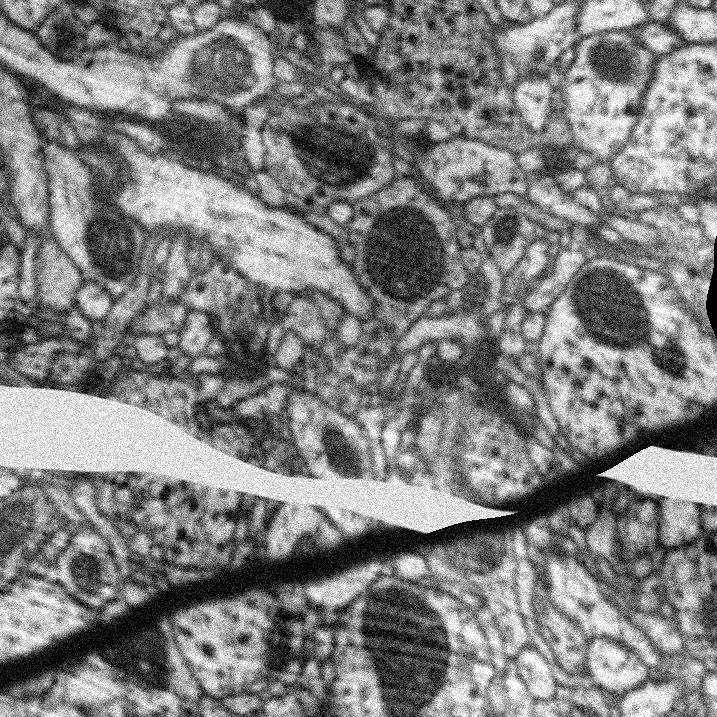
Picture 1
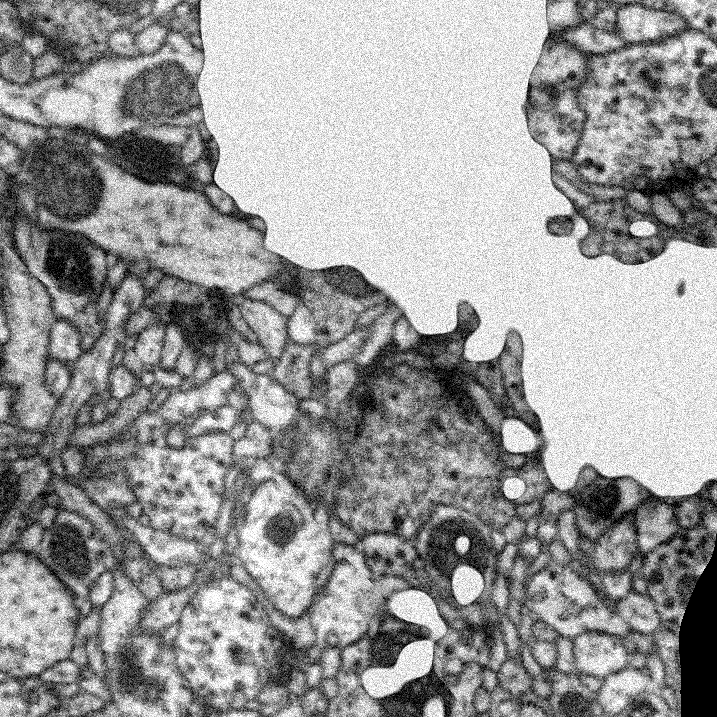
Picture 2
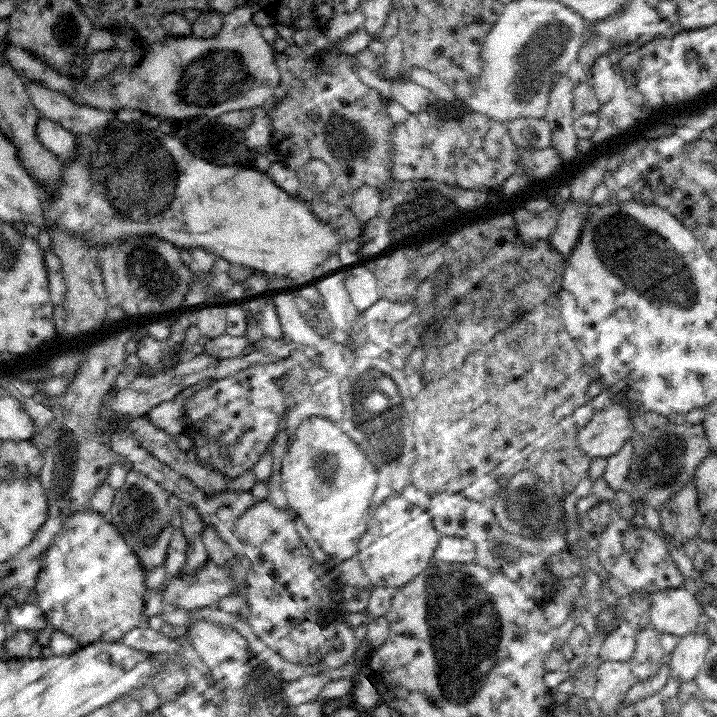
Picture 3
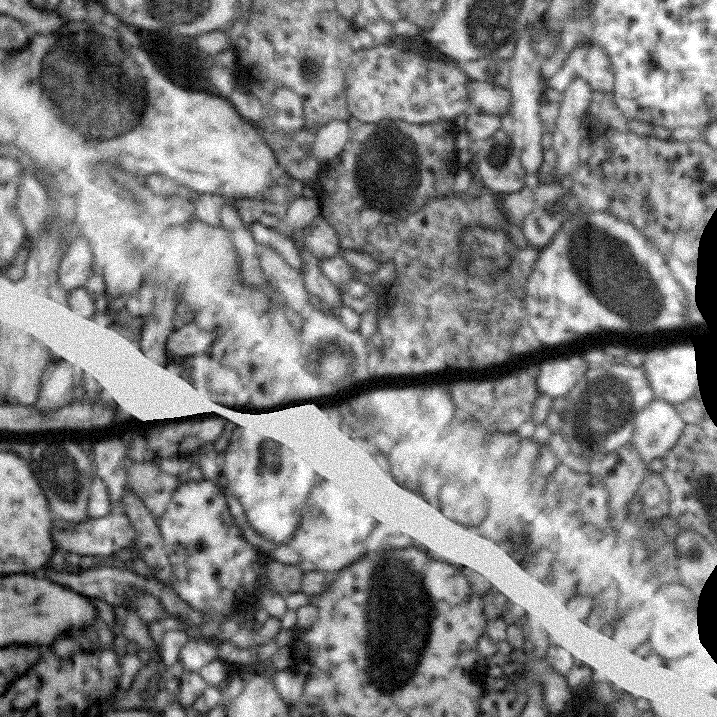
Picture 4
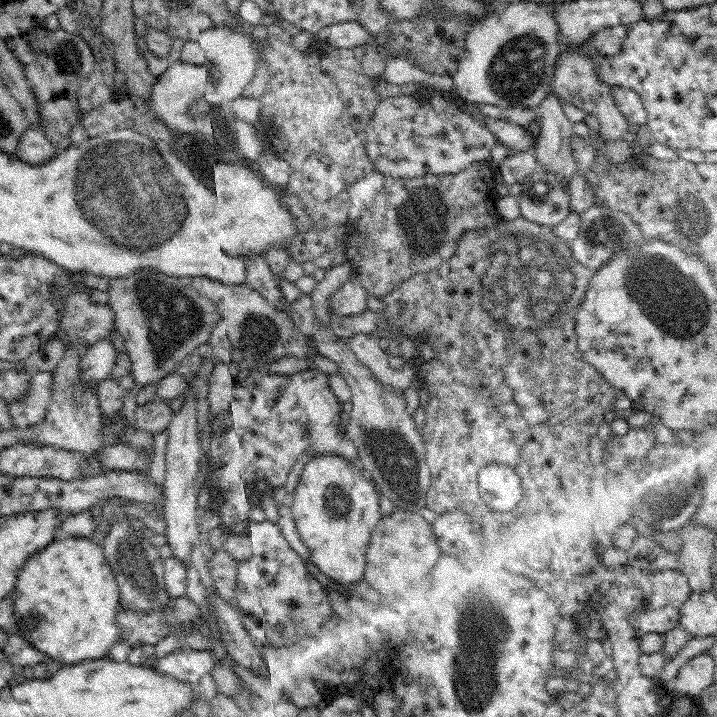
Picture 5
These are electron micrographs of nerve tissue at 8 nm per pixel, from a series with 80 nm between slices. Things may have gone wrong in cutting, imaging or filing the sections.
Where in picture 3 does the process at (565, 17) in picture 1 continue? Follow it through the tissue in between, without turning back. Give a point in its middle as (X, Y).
(537, 38)

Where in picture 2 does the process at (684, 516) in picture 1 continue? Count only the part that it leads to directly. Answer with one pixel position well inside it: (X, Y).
(657, 522)

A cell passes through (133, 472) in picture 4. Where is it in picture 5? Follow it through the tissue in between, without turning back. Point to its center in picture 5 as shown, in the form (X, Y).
(223, 568)

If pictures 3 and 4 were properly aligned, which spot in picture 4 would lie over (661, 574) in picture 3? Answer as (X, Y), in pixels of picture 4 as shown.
(600, 515)

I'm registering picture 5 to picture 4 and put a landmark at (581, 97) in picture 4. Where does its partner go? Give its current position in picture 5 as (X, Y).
(613, 131)

